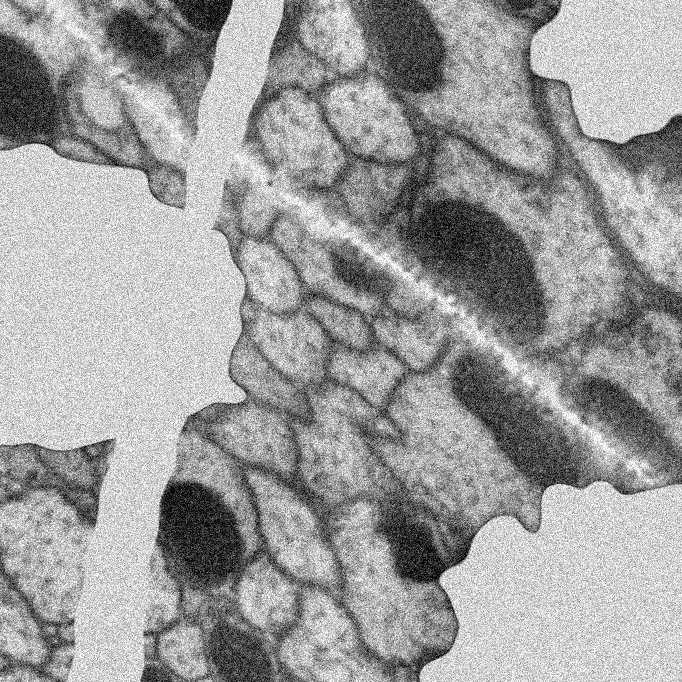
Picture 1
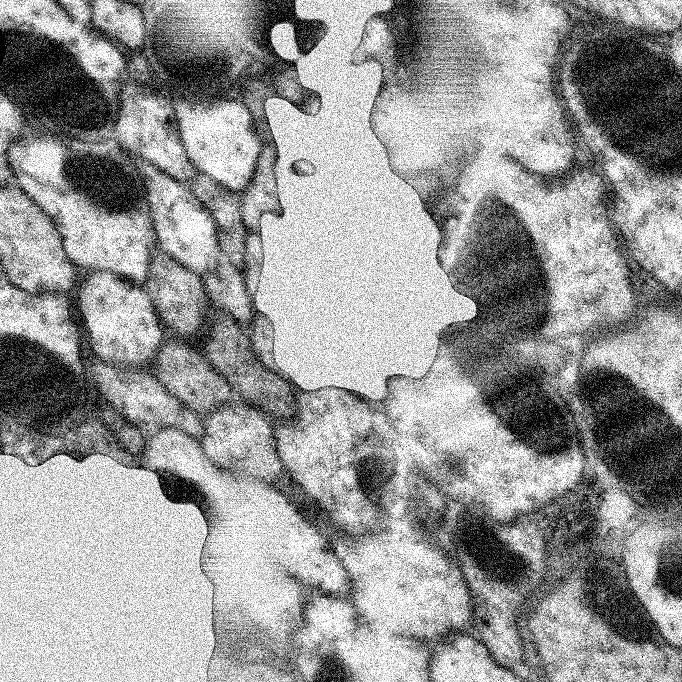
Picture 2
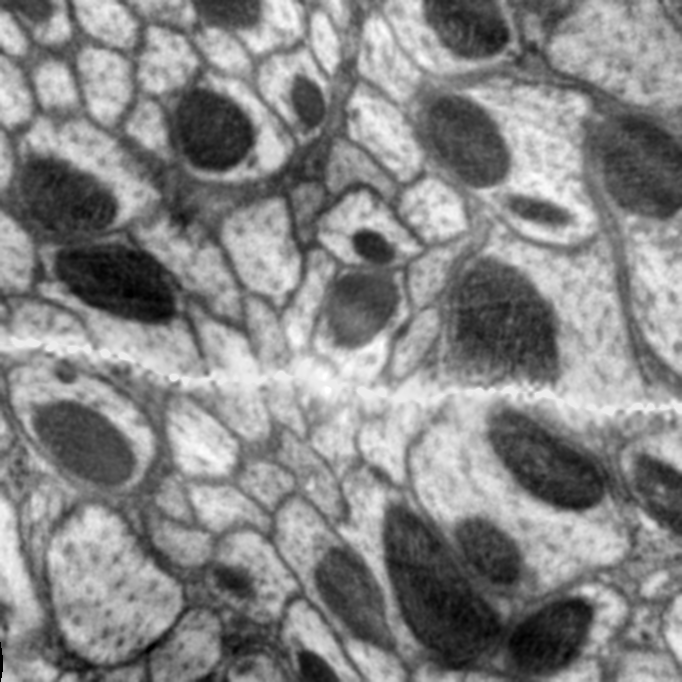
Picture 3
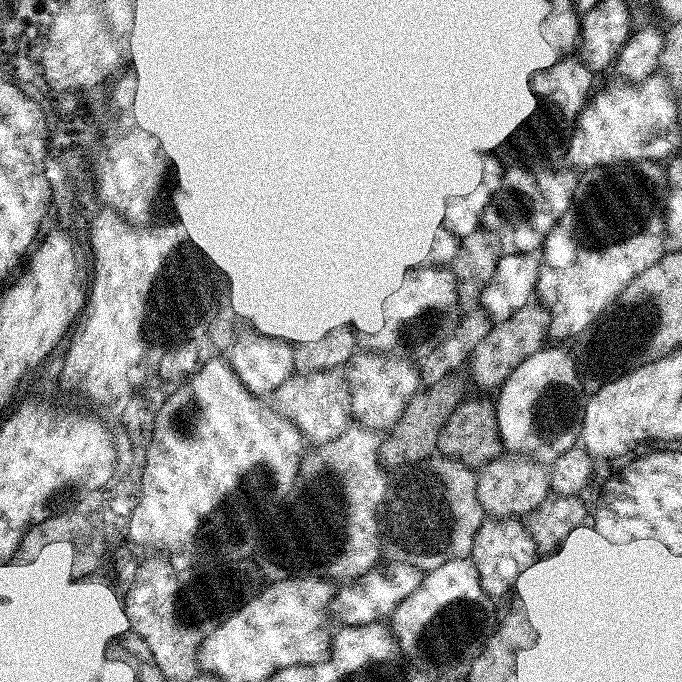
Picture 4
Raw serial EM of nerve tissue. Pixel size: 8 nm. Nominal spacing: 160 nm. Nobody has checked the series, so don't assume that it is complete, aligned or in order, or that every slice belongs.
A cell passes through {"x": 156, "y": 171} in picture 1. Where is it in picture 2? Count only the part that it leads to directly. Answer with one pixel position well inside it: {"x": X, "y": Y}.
{"x": 225, "y": 205}

